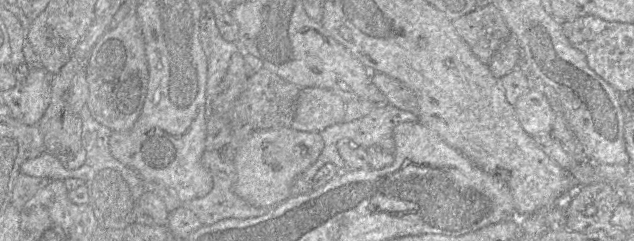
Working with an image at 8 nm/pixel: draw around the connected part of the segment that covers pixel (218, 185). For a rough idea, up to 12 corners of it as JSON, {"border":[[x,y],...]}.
{"border":[[205,150],[201,162],[212,175],[206,196],[182,205],[202,225],[229,218],[260,217],[235,194],[234,159]]}

